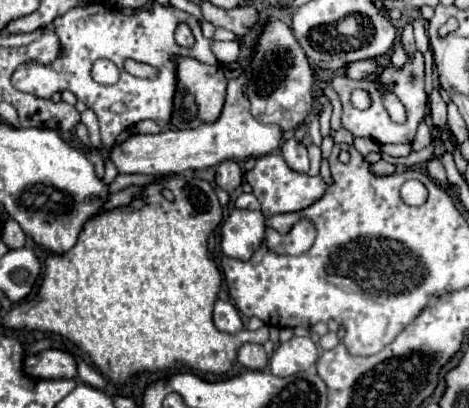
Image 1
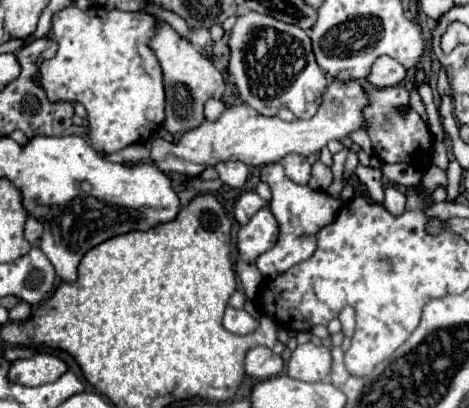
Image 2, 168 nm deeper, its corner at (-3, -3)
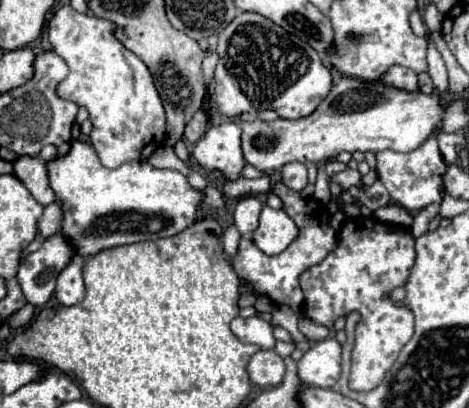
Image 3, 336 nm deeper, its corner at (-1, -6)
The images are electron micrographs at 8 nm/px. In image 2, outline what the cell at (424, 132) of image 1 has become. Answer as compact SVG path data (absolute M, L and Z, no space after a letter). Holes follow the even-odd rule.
M417 87L415 89L411 89L409 91L409 105L421 115L421 119L425 121L425 125L429 127L429 119L427 119L427 111L425 111L425 105L423 105L423 101L421 101L421 97L419 97L419 93L417 93Z

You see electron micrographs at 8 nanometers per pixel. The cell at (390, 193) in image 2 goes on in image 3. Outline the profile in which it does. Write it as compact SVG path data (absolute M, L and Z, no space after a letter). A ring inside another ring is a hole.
M389 204L389 206L385 206L385 208L379 208L379 210L375 212L375 218L377 218L379 222L393 224L393 226L401 226L401 228L409 228L411 222L413 222L413 216L411 216L405 208L401 208L401 206L397 206L397 204Z

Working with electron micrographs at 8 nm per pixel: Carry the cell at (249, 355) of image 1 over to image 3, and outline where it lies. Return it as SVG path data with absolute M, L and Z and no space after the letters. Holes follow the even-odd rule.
M259 350L251 356L247 372L255 386L279 386L285 374L285 362L275 350Z

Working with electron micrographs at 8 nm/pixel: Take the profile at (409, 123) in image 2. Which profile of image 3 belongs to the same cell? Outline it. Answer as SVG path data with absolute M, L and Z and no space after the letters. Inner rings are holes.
M429 138L425 144L421 144L415 152L409 152L409 154L397 154L393 150L383 150L383 152L377 152L375 156L377 156L379 180L389 190L393 202L405 208L407 212L413 214L433 202L439 204L443 200L443 194L445 194L443 176L445 176L447 164L439 152L435 138Z

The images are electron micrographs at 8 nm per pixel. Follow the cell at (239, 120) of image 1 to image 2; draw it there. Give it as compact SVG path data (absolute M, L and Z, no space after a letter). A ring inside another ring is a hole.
M333 81L323 93L319 111L309 121L295 119L287 123L279 117L263 117L247 105L233 105L227 107L219 119L201 123L199 127L183 133L177 141L153 139L149 157L161 171L177 171L185 175L197 175L207 165L215 167L215 163L223 163L223 159L239 159L251 167L263 167L267 163L281 161L287 153L299 153L307 157L311 153L319 153L319 149L331 139L341 139L351 131L361 129L361 109L365 103L365 91L357 81Z

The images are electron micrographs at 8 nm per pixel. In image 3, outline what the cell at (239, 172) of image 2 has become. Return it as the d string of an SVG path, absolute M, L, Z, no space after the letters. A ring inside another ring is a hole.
M237 122L211 126L193 148L193 158L203 168L217 168L225 178L237 180L245 166L241 152L241 126Z

